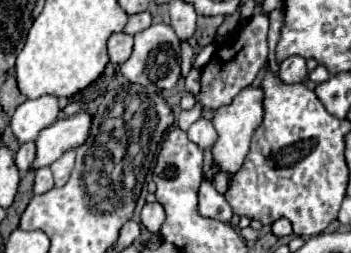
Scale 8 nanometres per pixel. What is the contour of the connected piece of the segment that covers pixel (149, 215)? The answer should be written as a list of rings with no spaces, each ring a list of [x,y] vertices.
[[[158,202],[146,204],[146,206],[142,208],[142,224],[144,224],[144,228],[146,228],[148,232],[152,232],[152,234],[160,232],[160,228],[162,228],[162,224],[164,224],[164,218],[166,218],[164,208],[162,208]]]

